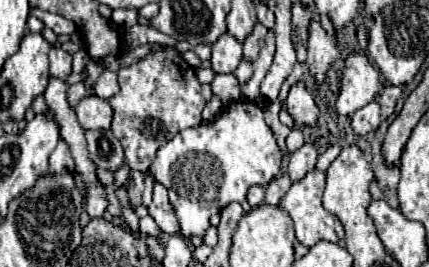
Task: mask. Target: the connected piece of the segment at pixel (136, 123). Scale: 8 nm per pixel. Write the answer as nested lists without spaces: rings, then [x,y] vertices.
[[[170,46],[154,50],[150,56],[132,64],[130,68],[120,68],[118,82],[120,92],[108,100],[114,108],[112,132],[122,142],[130,168],[146,172],[156,156],[156,150],[164,146],[182,124],[186,130],[202,122],[200,114],[206,106],[206,100],[194,68],[186,64],[184,58]]]

